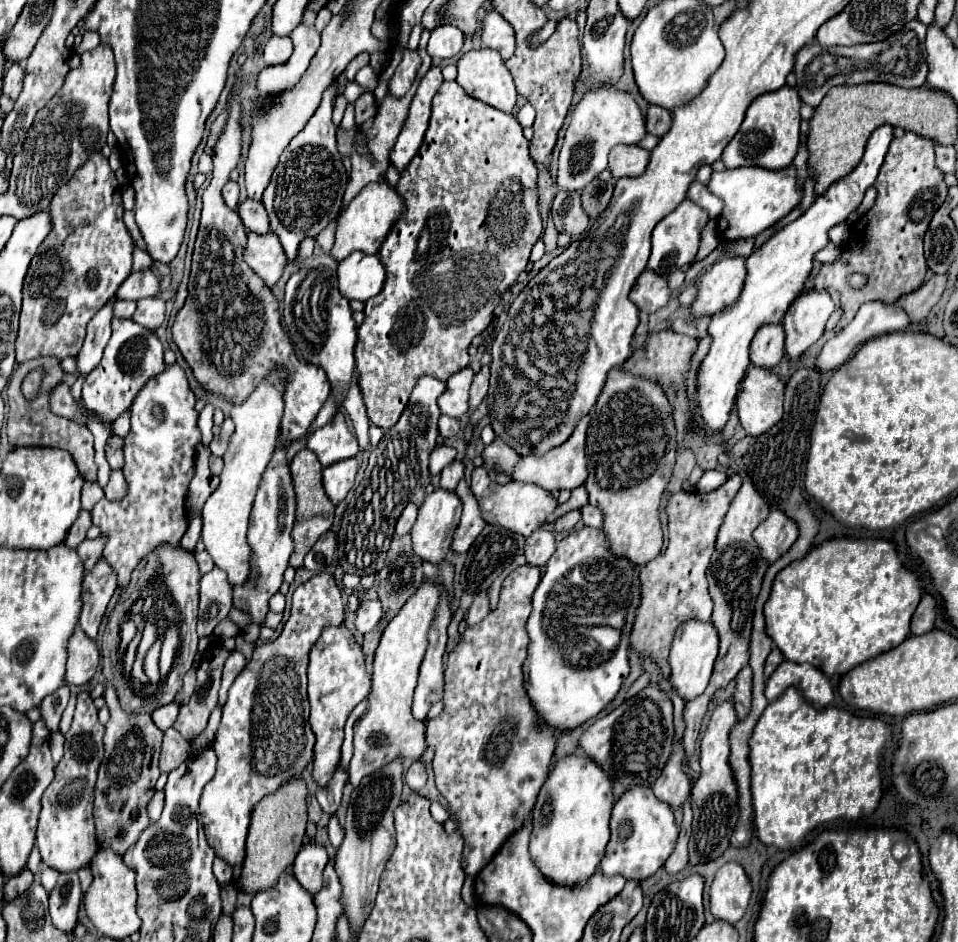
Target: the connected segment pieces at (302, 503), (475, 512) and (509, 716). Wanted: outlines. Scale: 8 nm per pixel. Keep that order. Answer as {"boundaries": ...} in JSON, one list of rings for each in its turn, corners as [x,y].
{"boundaries":[[[[302,449],[296,453],[296,457],[290,461],[290,473],[292,473],[292,481],[294,481],[294,495],[296,495],[296,523],[292,529],[294,553],[290,557],[290,565],[294,569],[300,569],[306,553],[312,549],[312,545],[318,541],[318,537],[332,527],[334,505],[330,503],[330,499],[326,497],[324,487],[322,487],[322,465],[310,449]]],[[[463,476],[458,487],[456,487],[458,497],[462,499],[462,519],[454,531],[454,539],[452,539],[452,551],[454,553],[468,553],[468,549],[472,547],[472,543],[476,541],[476,537],[480,535],[480,531],[484,529],[484,519],[480,517],[480,509],[476,499],[472,497],[468,485],[466,485],[465,477]]],[[[522,565],[506,577],[498,609],[494,609],[480,625],[468,627],[462,643],[448,655],[444,673],[444,709],[438,717],[428,721],[426,741],[428,747],[434,747],[432,769],[436,789],[448,801],[456,827],[462,833],[462,867],[470,877],[474,877],[502,849],[504,841],[524,825],[532,813],[538,791],[550,773],[554,757],[554,731],[538,725],[534,707],[522,687],[522,663],[528,647],[526,621],[532,611],[532,593],[538,583],[540,569],[530,565]]]]}

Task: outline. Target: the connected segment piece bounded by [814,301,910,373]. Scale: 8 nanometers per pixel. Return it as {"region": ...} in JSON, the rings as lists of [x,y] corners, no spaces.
{"region":[[[876,301],[876,303],[866,303],[866,305],[860,307],[860,311],[858,311],[856,317],[852,319],[852,323],[850,323],[846,329],[842,329],[840,335],[832,337],[832,339],[822,347],[822,351],[820,351],[818,359],[816,359],[814,369],[816,369],[818,373],[834,371],[834,369],[838,369],[840,365],[844,365],[844,363],[856,353],[856,349],[858,349],[860,345],[864,345],[866,341],[870,341],[872,337],[880,337],[880,335],[886,335],[886,333],[902,331],[902,329],[908,327],[908,323],[910,323],[910,321],[908,321],[906,313],[902,313],[902,309],[898,309],[894,303],[892,303],[892,305],[882,305],[882,303],[878,303],[878,301]]]}

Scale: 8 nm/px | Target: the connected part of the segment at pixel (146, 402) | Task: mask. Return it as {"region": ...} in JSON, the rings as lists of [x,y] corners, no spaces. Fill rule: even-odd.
{"region":[[[170,365],[164,373],[154,377],[154,381],[146,383],[146,389],[138,393],[132,405],[132,429],[124,437],[124,457],[126,463],[122,467],[128,491],[122,499],[110,501],[110,499],[100,499],[94,509],[90,511],[92,523],[100,527],[102,537],[106,537],[102,557],[110,563],[112,571],[118,577],[118,587],[126,589],[130,583],[132,571],[140,565],[140,561],[154,551],[160,545],[172,545],[178,547],[182,535],[188,529],[188,517],[186,517],[186,507],[184,499],[188,495],[188,485],[194,477],[196,471],[196,445],[202,441],[202,433],[196,425],[198,413],[194,409],[196,397],[188,387],[188,379],[180,365]]]}

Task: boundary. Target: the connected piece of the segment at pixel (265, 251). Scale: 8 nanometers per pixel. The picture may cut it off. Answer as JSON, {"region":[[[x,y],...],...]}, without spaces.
{"region":[[[248,233],[248,245],[246,245],[246,263],[266,281],[266,285],[274,285],[282,273],[284,267],[288,265],[286,253],[274,237],[274,233],[258,235],[258,233]]]}

